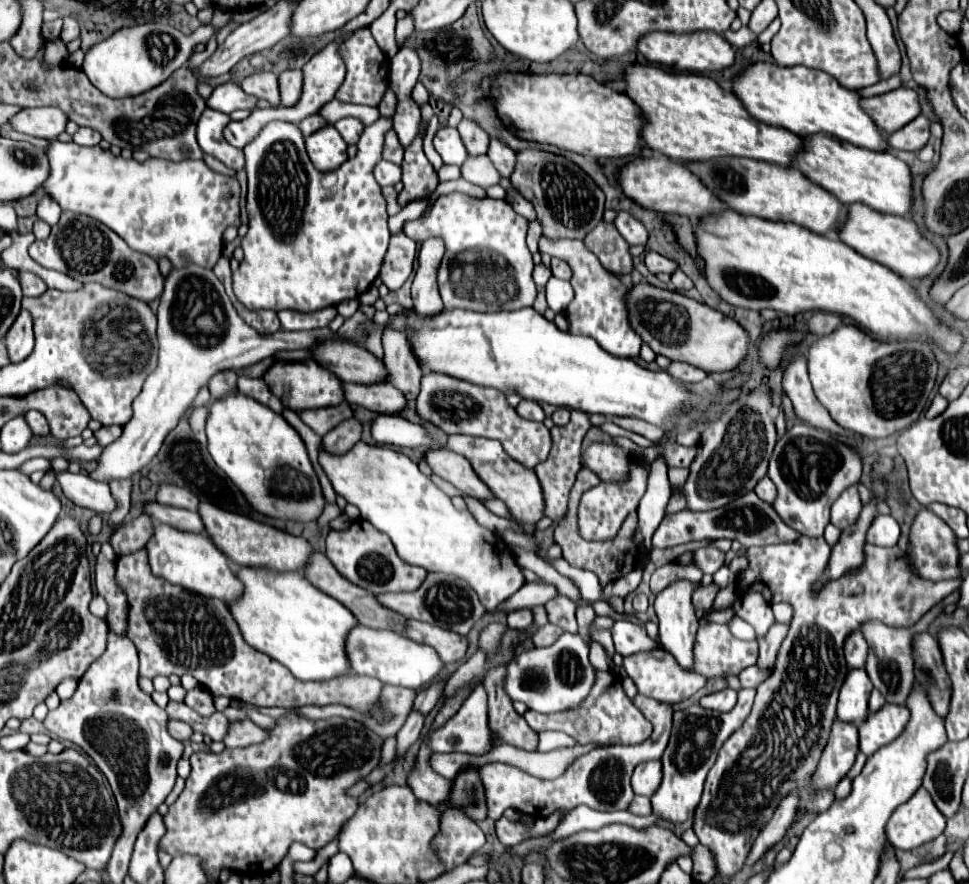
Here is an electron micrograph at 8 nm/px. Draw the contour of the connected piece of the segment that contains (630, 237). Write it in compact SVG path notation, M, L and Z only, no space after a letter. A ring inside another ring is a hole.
M619 211L617 219L615 219L615 227L619 229L619 233L625 237L625 241L629 245L645 245L647 243L645 225L639 219L635 219L631 213Z

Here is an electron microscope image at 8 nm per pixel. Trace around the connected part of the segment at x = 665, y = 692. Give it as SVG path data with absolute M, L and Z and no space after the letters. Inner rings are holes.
M655 649L655 651L647 651L647 653L635 653L629 657L623 657L623 669L627 671L627 675L633 679L633 683L637 685L637 691L645 697L657 699L661 703L669 703L675 705L679 701L689 699L695 691L699 691L705 685L705 677L693 671L683 671L681 667L677 667L675 659L671 659L671 655L667 655L663 649Z

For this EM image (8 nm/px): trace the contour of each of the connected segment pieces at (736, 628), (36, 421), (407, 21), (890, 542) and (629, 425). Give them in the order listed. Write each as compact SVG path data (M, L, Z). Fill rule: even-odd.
M733 617L733 621L729 623L729 627L731 627L731 633L735 637L739 637L739 639L755 639L753 627L749 623L745 623L743 619L739 619L739 617Z
M29 410L25 413L25 421L29 423L32 432L38 436L49 435L49 423L45 419L45 415L41 415L41 411Z
M407 15L405 19L399 19L397 21L397 37L395 37L395 41L397 41L397 47L401 49L403 47L403 43L407 41L407 37L413 33L413 23L411 23L411 17Z
M877 515L867 531L867 543L879 547L893 547L899 539L899 523L891 515Z
M611 417L611 421L623 429L629 429L633 433L639 433L647 439L651 439L653 443L659 443L663 439L663 429L651 425L651 423L645 423L645 421L639 421L639 419L631 419L631 417Z

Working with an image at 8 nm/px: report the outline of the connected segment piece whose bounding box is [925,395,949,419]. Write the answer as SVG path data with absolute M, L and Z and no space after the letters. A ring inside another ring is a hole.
M935 395L935 399L933 399L933 403L931 403L931 407L927 409L927 413L925 413L925 417L927 419L931 419L931 417L937 417L937 415L941 415L943 411L945 411L945 407L947 407L949 403L941 397L941 395Z

